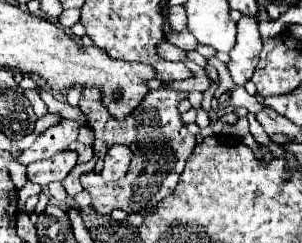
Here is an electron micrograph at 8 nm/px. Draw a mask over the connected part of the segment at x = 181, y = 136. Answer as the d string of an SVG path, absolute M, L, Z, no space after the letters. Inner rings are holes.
M86 88L82 92L78 106L88 118L88 126L94 130L94 152L100 156L102 152L108 150L108 146L114 144L128 144L134 152L132 164L130 164L130 180L118 180L118 182L104 182L100 176L86 174L80 176L80 182L86 192L92 196L92 206L98 212L112 212L114 208L122 208L126 212L140 212L148 206L156 206L164 196L168 196L176 184L178 184L178 174L184 170L186 158L192 154L196 142L194 136L186 130L186 124L180 118L178 112L178 102L186 98L184 92L174 92L174 90L150 90L146 94L146 100L122 122L114 120L104 104L100 102L100 92L96 88ZM150 192L150 194L148 194ZM150 196L150 198L148 198Z

